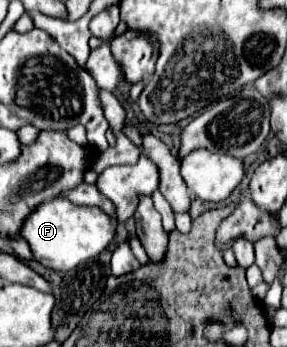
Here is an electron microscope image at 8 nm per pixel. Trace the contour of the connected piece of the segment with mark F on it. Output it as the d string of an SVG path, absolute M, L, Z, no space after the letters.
M59 197L39 205L37 211L33 211L23 223L21 235L31 245L35 259L43 267L49 267L53 271L71 271L109 249L115 239L115 229L117 227L111 217L105 215L99 207L83 209L79 205L73 205L69 199Z

